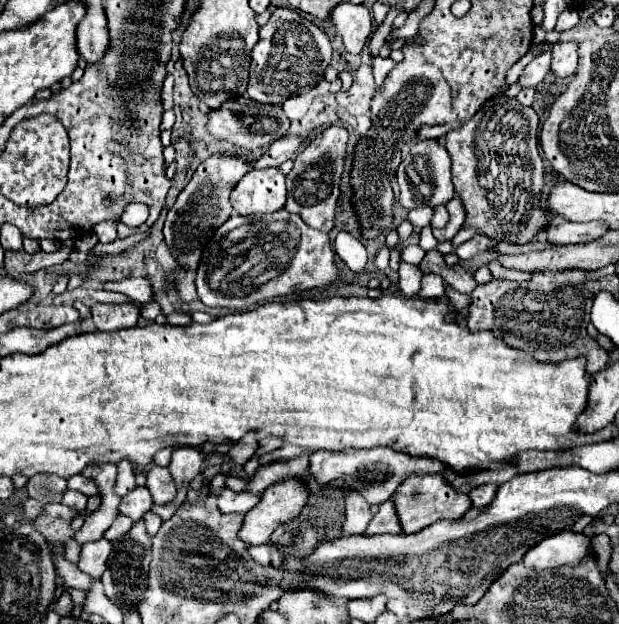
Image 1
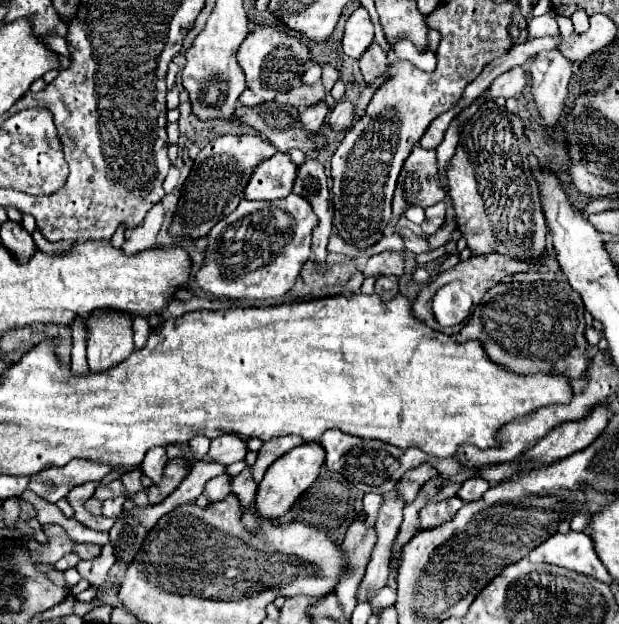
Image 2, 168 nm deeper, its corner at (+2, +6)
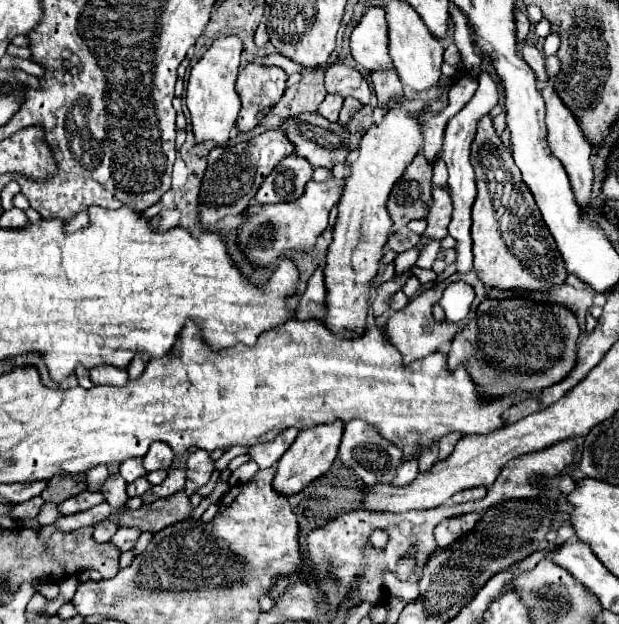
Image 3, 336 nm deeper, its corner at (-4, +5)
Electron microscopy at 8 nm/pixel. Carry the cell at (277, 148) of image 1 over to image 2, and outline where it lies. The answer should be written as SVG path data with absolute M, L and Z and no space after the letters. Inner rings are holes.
M324 102L318 104L318 106L310 106L310 108L302 110L302 112L300 112L300 128L302 128L304 132L316 134L316 132L320 130L322 122L326 120L328 112L330 112L330 110L328 110L328 106L326 106Z

